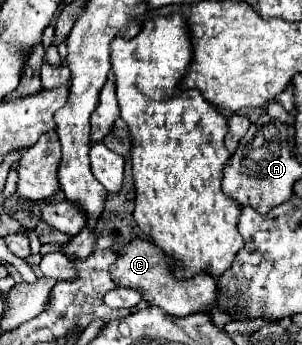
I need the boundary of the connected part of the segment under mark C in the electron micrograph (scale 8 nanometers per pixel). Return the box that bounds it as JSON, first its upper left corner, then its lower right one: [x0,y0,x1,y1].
[109,240,219,316]

